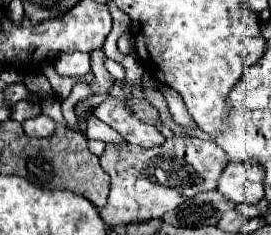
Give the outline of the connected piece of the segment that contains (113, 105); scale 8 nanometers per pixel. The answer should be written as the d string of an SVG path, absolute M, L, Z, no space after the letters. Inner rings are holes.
M110 93L104 103L100 103L98 107L92 109L92 113L98 119L102 119L104 123L108 123L112 129L116 129L130 143L136 143L142 147L152 147L152 145L160 145L164 139L164 135L154 125L146 125L140 121L134 115L134 111L130 111L126 101L120 101L120 99L112 97Z

